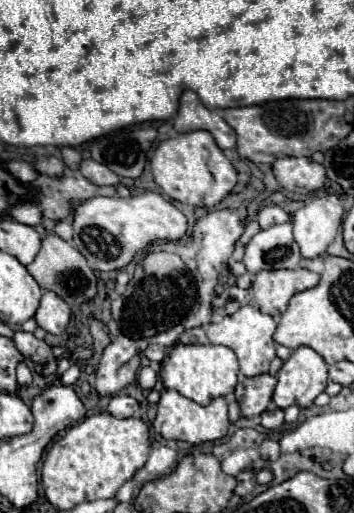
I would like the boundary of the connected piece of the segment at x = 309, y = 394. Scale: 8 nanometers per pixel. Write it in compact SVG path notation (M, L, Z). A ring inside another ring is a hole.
M299 346L297 350L293 350L289 360L285 360L285 364L281 366L277 380L279 382L277 382L277 388L275 388L275 394L273 394L273 402L279 408L287 408L291 404L297 404L301 408L309 408L313 404L313 400L327 386L327 362L313 348Z

